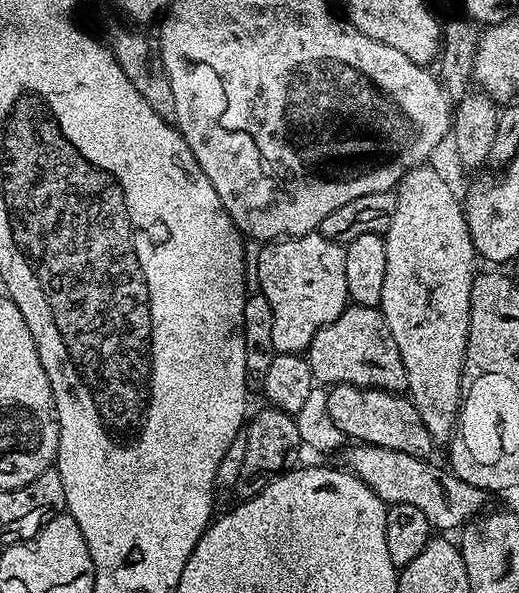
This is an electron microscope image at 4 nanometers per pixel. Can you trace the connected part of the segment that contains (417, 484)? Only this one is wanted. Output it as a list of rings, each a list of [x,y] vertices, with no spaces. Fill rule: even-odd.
[[[367,444],[349,445],[344,452],[343,465],[351,474],[358,476],[358,480],[365,482],[385,504],[395,504],[397,502],[414,504],[414,508],[419,508],[426,515],[426,520],[437,531],[459,531],[465,522],[472,521],[475,515],[481,513],[489,505],[489,503],[487,504],[489,495],[482,488],[474,488],[470,484],[466,484],[466,480],[457,478],[455,474],[447,469],[444,469],[445,471],[439,470],[432,463],[432,460],[406,456],[406,452],[394,452],[394,448],[382,448],[381,446],[370,446]]]

